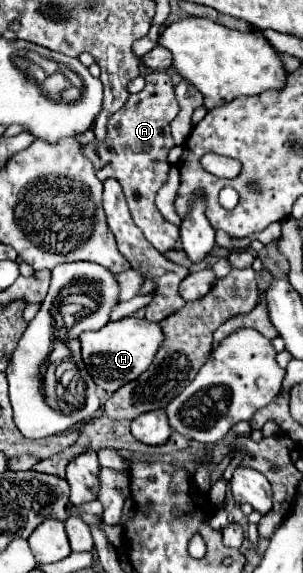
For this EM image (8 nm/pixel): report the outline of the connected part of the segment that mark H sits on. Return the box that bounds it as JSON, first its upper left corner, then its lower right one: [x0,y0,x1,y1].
[79,315,163,393]

